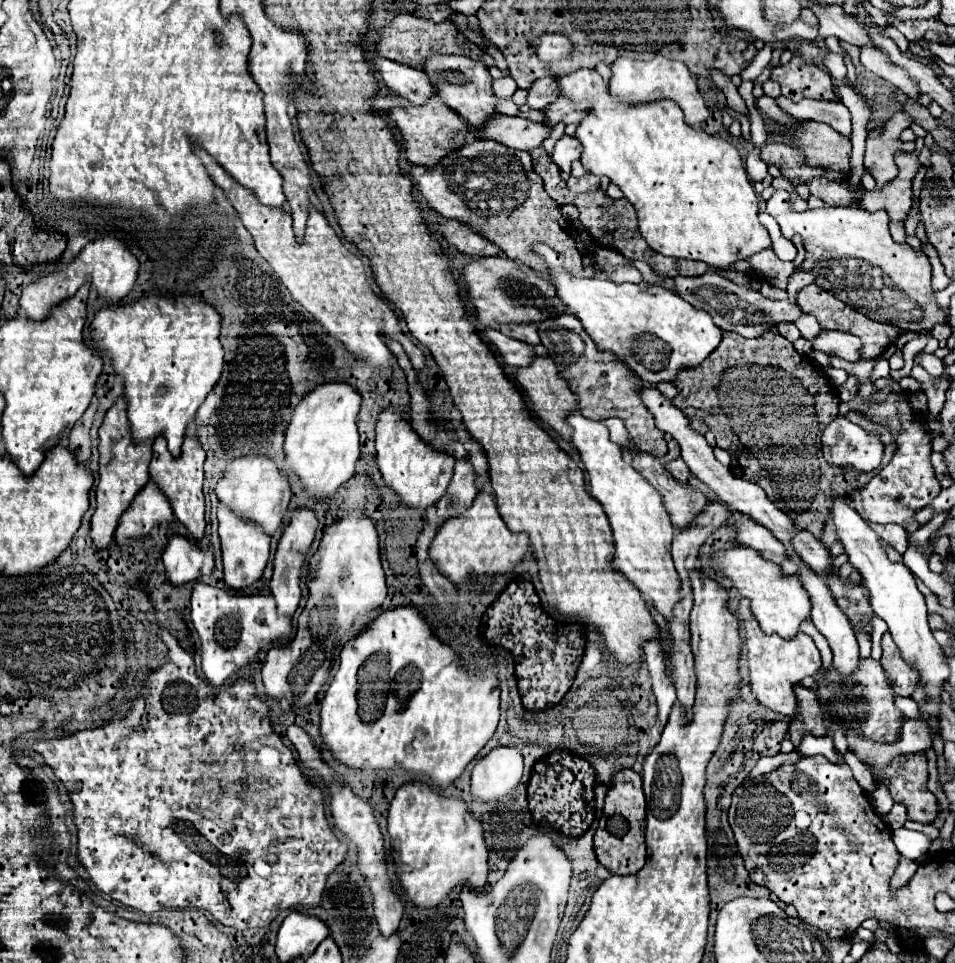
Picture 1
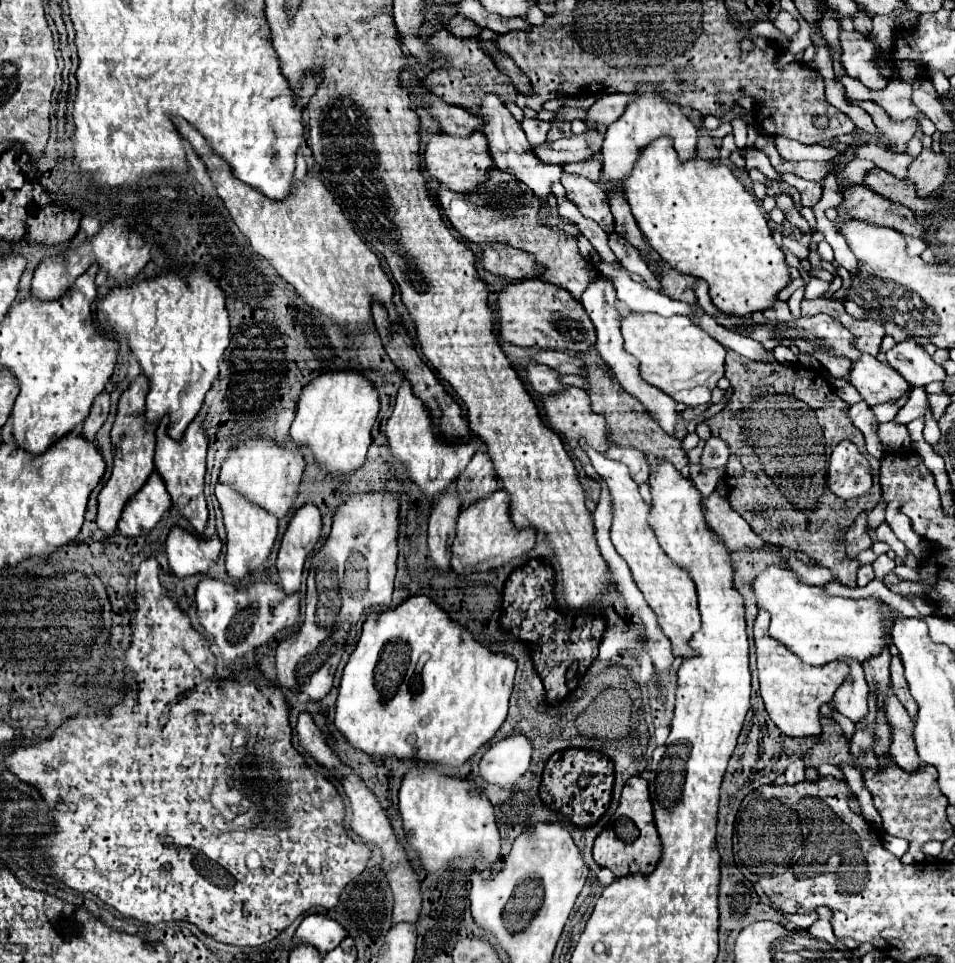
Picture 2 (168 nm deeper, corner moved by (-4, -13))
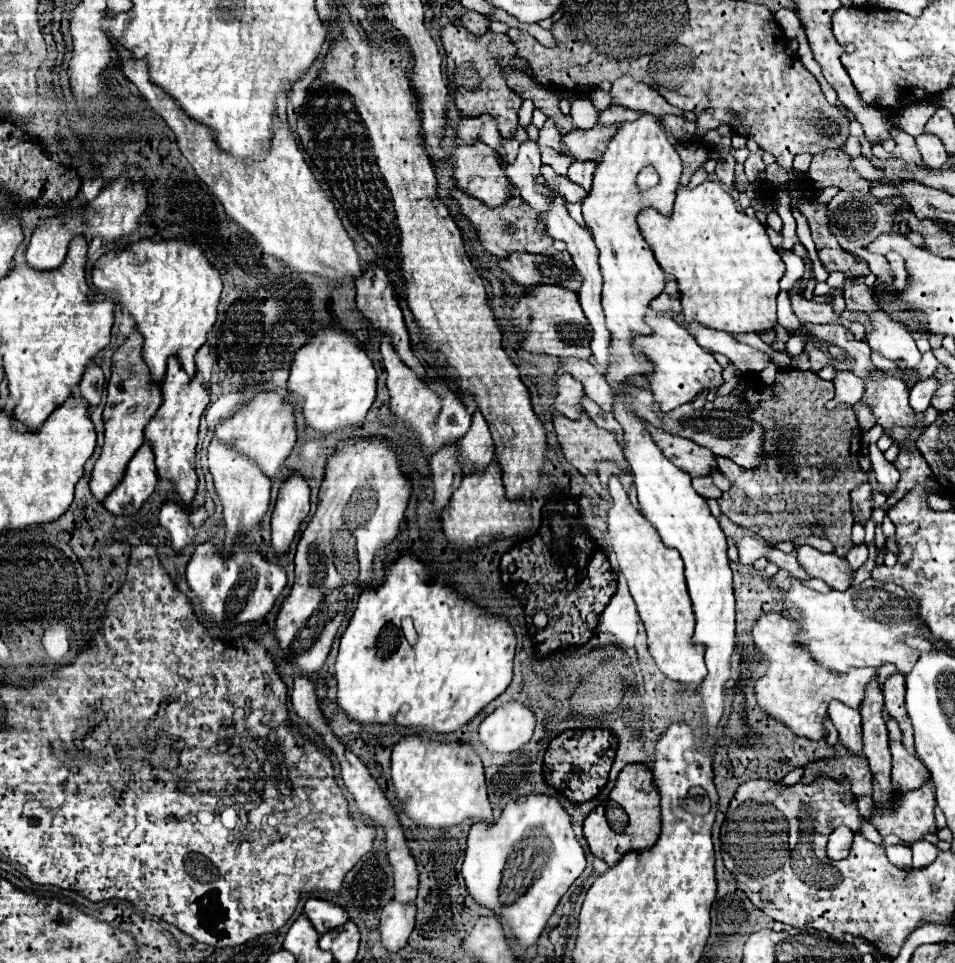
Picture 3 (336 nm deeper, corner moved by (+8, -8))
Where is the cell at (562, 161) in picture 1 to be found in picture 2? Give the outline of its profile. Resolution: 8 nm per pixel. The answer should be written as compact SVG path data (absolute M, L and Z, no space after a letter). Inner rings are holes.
M586 159L586 161L576 161L576 163L570 163L570 165L562 165L564 173L570 173L570 175L582 175L582 177L588 177L590 181L598 183L600 179L600 171L602 171L602 163L598 159Z

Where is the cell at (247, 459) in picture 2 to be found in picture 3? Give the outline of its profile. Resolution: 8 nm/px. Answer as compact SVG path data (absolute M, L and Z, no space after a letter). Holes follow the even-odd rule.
M258 392L252 400L242 404L232 418L216 428L216 438L232 444L238 452L250 456L250 460L254 460L268 478L274 478L296 444L294 404L280 398L276 392Z

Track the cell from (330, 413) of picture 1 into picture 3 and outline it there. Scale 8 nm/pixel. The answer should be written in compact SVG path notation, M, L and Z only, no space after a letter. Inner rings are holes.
M318 328L318 336L314 336L310 344L298 348L298 352L294 354L288 378L288 392L292 396L300 396L300 400L304 402L302 414L312 430L326 434L346 430L348 426L358 428L364 422L364 416L376 398L376 368L358 344L358 340L350 336L350 332L338 332L338 328Z

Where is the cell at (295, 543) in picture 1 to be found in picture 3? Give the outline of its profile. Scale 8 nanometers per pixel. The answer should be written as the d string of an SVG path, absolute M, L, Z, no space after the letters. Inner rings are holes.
M292 472L280 486L276 506L272 512L272 546L284 552L296 536L304 516L310 510L310 486L300 472Z

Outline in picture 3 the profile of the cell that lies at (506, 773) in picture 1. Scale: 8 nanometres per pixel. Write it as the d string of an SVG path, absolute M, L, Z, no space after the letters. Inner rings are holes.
M506 702L484 718L478 736L490 754L508 754L532 738L534 726L536 716L528 706Z

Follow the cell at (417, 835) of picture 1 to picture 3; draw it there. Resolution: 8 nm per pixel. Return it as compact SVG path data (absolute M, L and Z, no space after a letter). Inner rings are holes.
M426 734L404 736L392 752L392 782L404 812L424 828L448 828L466 818L492 820L484 766L470 744L440 742Z

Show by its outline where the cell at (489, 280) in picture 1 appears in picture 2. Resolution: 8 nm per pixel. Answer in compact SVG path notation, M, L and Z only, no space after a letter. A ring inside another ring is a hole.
M540 279L510 281L498 293L498 331L500 339L520 347L576 351L586 353L594 349L596 333L590 317L582 309L582 303L572 299L566 289L544 283Z

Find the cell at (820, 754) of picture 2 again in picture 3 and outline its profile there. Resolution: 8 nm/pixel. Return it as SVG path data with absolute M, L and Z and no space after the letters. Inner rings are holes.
M840 756L832 760L812 762L804 768L802 782L814 782L816 778L832 778L842 782L844 778L850 782L852 794L858 796L872 796L872 772L868 768L866 758L860 756Z

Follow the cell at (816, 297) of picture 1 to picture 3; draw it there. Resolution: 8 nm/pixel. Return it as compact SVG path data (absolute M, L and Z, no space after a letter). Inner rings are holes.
M800 282L790 292L790 298L792 298L792 308L796 316L800 318L800 322L810 322L810 324L834 324L836 322L836 314L830 304L806 300L802 294L798 294L798 288L800 288Z

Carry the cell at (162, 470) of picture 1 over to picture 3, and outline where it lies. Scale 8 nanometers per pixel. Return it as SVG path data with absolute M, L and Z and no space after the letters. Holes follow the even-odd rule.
M170 360L170 364L168 364L168 370L166 370L166 376L162 382L162 396L164 396L164 402L158 408L158 412L154 414L154 418L148 422L144 434L146 434L146 440L152 444L158 474L166 476L178 488L182 502L188 506L196 494L196 484L198 484L196 466L194 466L198 424L200 424L200 416L202 416L206 404L210 402L210 396L204 386L202 374L196 372L194 376L186 376L186 372L182 372L182 364L178 364L178 360Z

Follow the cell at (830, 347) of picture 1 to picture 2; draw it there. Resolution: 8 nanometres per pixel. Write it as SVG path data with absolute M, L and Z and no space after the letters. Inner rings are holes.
M860 353L858 361L852 361L850 383L870 407L890 399L900 399L902 393L910 389L910 385L890 365L880 363L868 353Z

